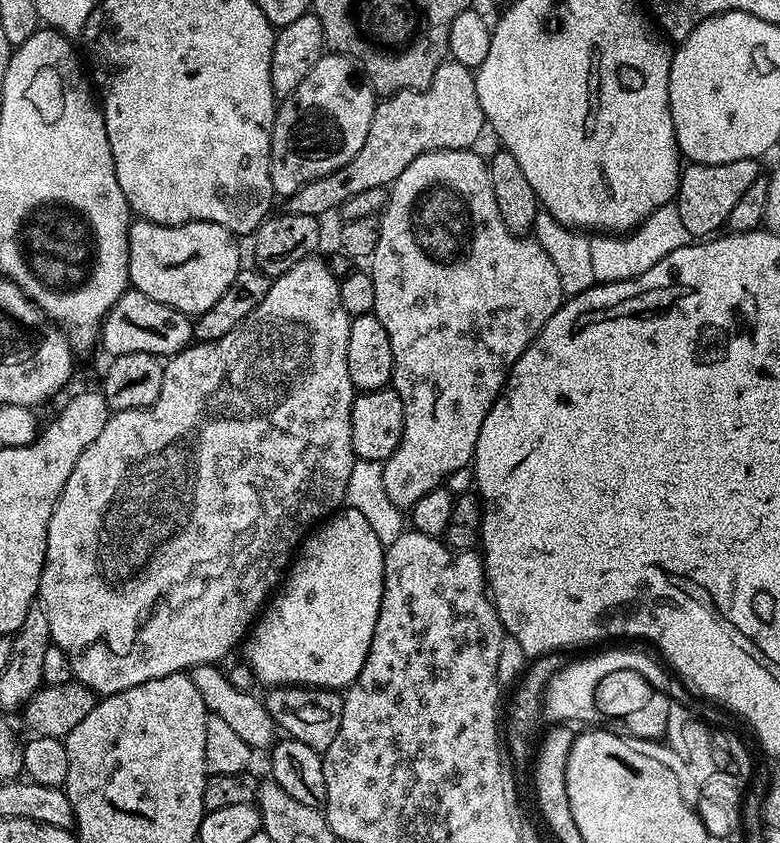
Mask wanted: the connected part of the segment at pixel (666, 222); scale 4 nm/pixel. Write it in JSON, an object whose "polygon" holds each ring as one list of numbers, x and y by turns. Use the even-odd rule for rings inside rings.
{"polygon":[[675,203,664,204,657,208,639,228,631,234,596,234,590,239,592,269,597,284,613,284,626,282,630,278,638,278,638,274,646,274,650,266,658,266,666,254,674,254,682,246,693,239,690,230,686,230]]}

